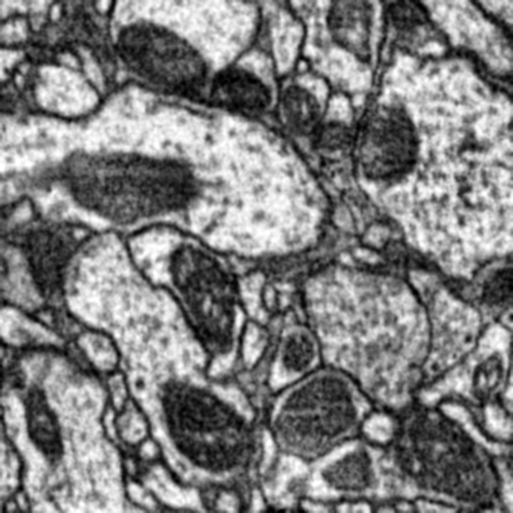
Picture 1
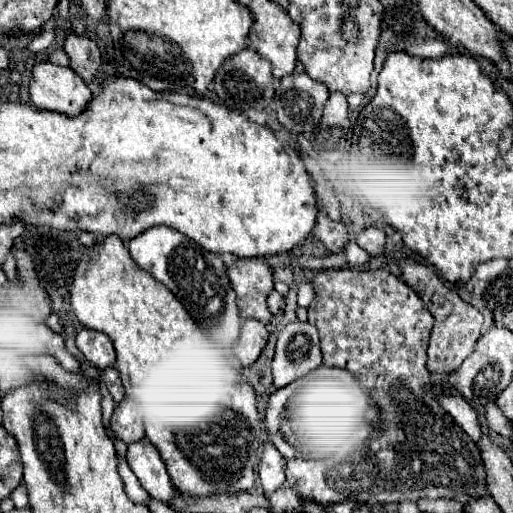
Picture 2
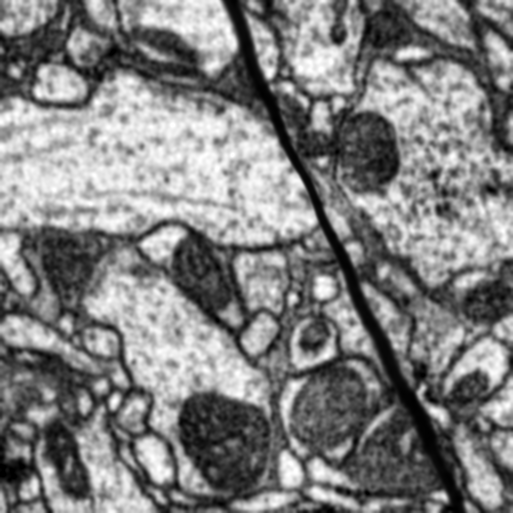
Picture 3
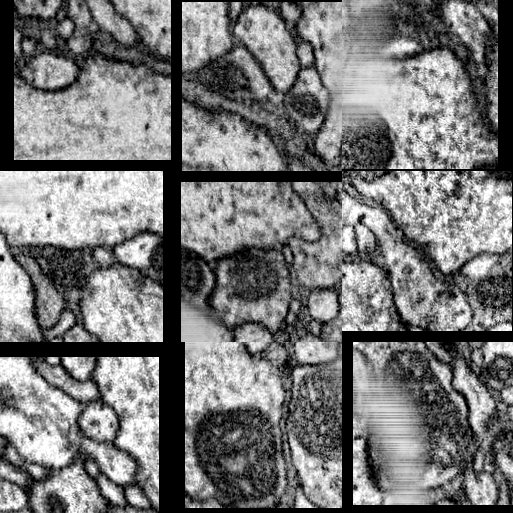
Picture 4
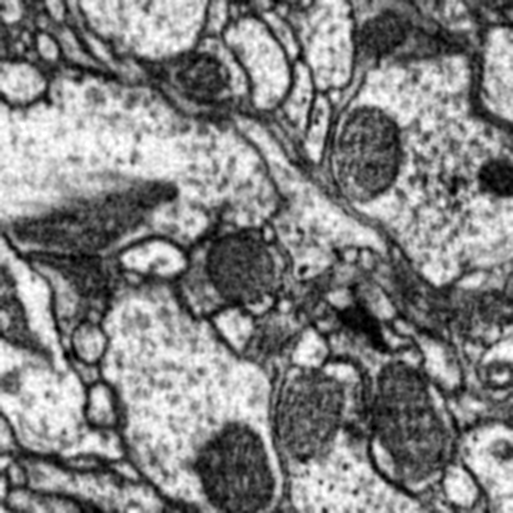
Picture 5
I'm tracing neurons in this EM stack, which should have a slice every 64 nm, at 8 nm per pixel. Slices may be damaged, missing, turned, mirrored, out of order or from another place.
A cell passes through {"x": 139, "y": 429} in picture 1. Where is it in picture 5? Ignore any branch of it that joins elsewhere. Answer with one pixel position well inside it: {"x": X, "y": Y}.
{"x": 103, "y": 409}

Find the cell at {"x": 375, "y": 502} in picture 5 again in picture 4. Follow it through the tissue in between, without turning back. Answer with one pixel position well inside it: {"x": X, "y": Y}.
{"x": 329, "y": 427}

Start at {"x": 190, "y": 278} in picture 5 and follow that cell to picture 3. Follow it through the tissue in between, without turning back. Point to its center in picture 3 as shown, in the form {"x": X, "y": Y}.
{"x": 262, "y": 276}

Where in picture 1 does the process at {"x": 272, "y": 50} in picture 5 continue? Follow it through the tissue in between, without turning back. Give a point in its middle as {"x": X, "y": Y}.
{"x": 282, "y": 35}

